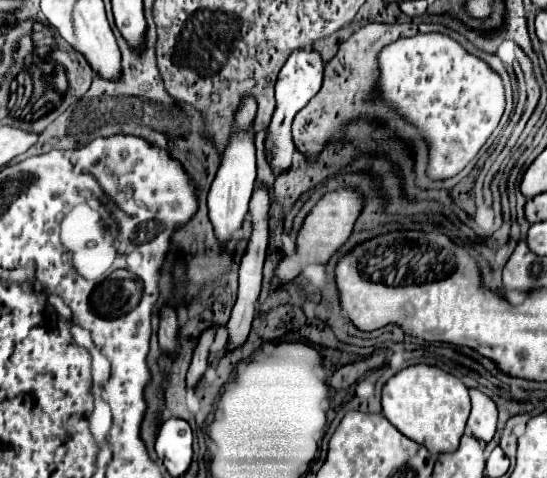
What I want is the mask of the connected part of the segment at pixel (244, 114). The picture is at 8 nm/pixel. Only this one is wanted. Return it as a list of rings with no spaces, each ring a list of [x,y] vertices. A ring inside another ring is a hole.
[[[245,98],[237,112],[237,128],[231,134],[229,146],[223,152],[223,160],[219,166],[219,172],[211,184],[207,204],[209,204],[209,218],[215,228],[215,236],[219,244],[227,244],[237,230],[241,230],[245,216],[249,214],[249,198],[255,188],[255,146],[253,146],[253,132],[249,130],[249,124],[255,116],[257,104],[253,98]]]

